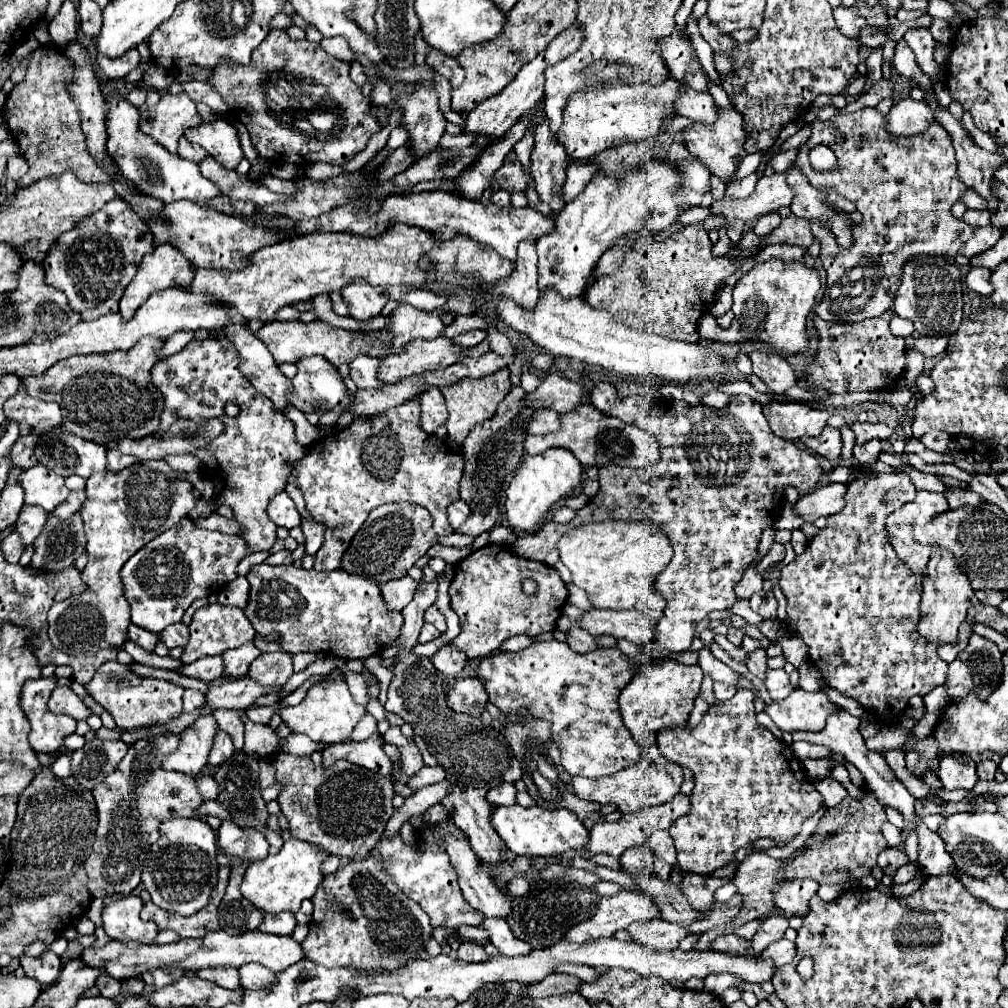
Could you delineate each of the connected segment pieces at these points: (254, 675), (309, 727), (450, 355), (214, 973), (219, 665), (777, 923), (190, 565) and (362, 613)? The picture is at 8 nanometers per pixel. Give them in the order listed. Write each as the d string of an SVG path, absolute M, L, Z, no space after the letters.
M263 653L253 661L247 675L265 687L285 685L285 681L293 675L291 655L289 653Z
M341 681L341 683L329 683L329 685L313 685L309 687L305 699L299 705L279 707L277 713L281 715L283 723L291 729L291 733L305 733L313 741L339 743L341 739L351 735L359 719L365 715L365 707L353 701L347 683Z
M445 337L413 341L413 345L405 347L405 353L389 353L389 357L383 357L377 377L381 383L397 383L425 371L445 369L445 365L457 363L459 355L461 347Z
M213 967L213 969L199 969L195 971L197 977L213 981L225 989L243 989L239 985L239 973L233 967Z
M203 657L203 659L197 659L189 665L179 665L177 669L179 675L185 675L185 677L193 677L193 679L201 679L201 677L219 677L223 675L223 657Z
M771 915L771 917L763 919L761 929L755 933L755 937L751 941L755 953L761 953L769 943L775 943L775 941L783 939L787 927L789 927L789 921L783 915Z
M181 519L179 525L139 549L121 569L125 599L131 605L131 621L153 633L161 633L167 625L179 623L195 599L219 593L223 585L237 577L237 565L245 555L247 543L239 535L199 529L191 519Z
M255 565L249 575L251 595L245 615L253 623L257 635L279 633L279 645L289 653L319 649L331 657L367 659L399 637L403 617L387 609L377 581L351 575L343 569L315 571L293 565L271 567Z

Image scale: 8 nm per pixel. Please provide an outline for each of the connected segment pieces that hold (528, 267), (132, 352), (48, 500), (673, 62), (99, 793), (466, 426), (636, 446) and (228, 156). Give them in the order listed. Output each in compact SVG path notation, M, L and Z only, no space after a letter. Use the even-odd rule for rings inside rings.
M523 241L519 245L519 259L515 261L515 273L501 279L497 289L493 289L497 297L509 297L517 301L523 309L533 309L539 301L537 291L537 253L531 241Z
M143 337L129 351L111 351L103 355L69 357L47 369L39 377L23 379L29 395L41 401L55 401L63 411L63 421L73 435L105 445L117 437L141 439L153 435L159 425L163 401L153 389L151 369L159 361L159 349L165 341Z
M41 463L21 471L17 481L25 491L25 505L43 507L47 513L53 513L69 495L65 479Z
M677 31L659 39L661 57L669 65L669 77L689 85L695 91L707 91L707 75L693 55L693 45L685 41Z
M159 735L137 741L117 769L105 777L93 797L99 811L93 853L85 861L91 897L131 895L141 883L141 867L153 843L159 839L159 825L173 817L191 817L203 803L193 775L161 769L161 761L177 749L179 735Z
M499 369L497 373L485 375L481 379L461 379L455 385L449 385L445 389L441 389L443 397L445 397L445 405L449 411L449 419L447 419L447 441L451 445L461 447L469 429L477 423L483 423L485 419L493 417L497 405L505 399L505 395L511 389L511 381L509 381L509 369Z
M581 403L577 409L581 411L571 411L571 415L567 413L561 415L561 429L557 433L539 435L539 437L529 435L525 439L525 451L529 455L537 455L549 447L565 447L575 453L575 457L581 461L583 467L589 467L589 465L603 467L607 463L613 463L613 465L637 469L637 467L649 467L659 459L657 441L647 431L635 429L633 425L627 425L617 417L603 415L591 403ZM573 413L579 413L579 415L573 415Z
M225 119L191 127L185 131L185 137L191 143L201 145L211 157L217 157L217 161L225 165L225 169L235 169L243 159L237 129Z

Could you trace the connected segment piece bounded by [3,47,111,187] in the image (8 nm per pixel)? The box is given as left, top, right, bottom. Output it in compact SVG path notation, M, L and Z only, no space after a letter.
M39 47L25 61L23 83L15 85L15 89L7 97L7 103L3 107L3 121L9 125L9 131L19 143L29 165L27 175L17 183L19 187L29 187L31 183L45 177L57 177L57 173L65 173L65 169L73 169L79 181L111 181L105 171L97 169L95 159L85 147L79 111L67 91L67 81L71 79L71 75L73 69L59 47Z

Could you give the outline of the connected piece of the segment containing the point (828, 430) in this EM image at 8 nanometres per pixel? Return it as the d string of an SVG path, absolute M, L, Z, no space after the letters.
M825 427L817 437L803 437L801 443L807 449L811 449L811 451L815 451L821 457L831 459L831 461L833 459L839 459L841 447L843 447L841 433L839 433L839 429L833 429L833 427Z

